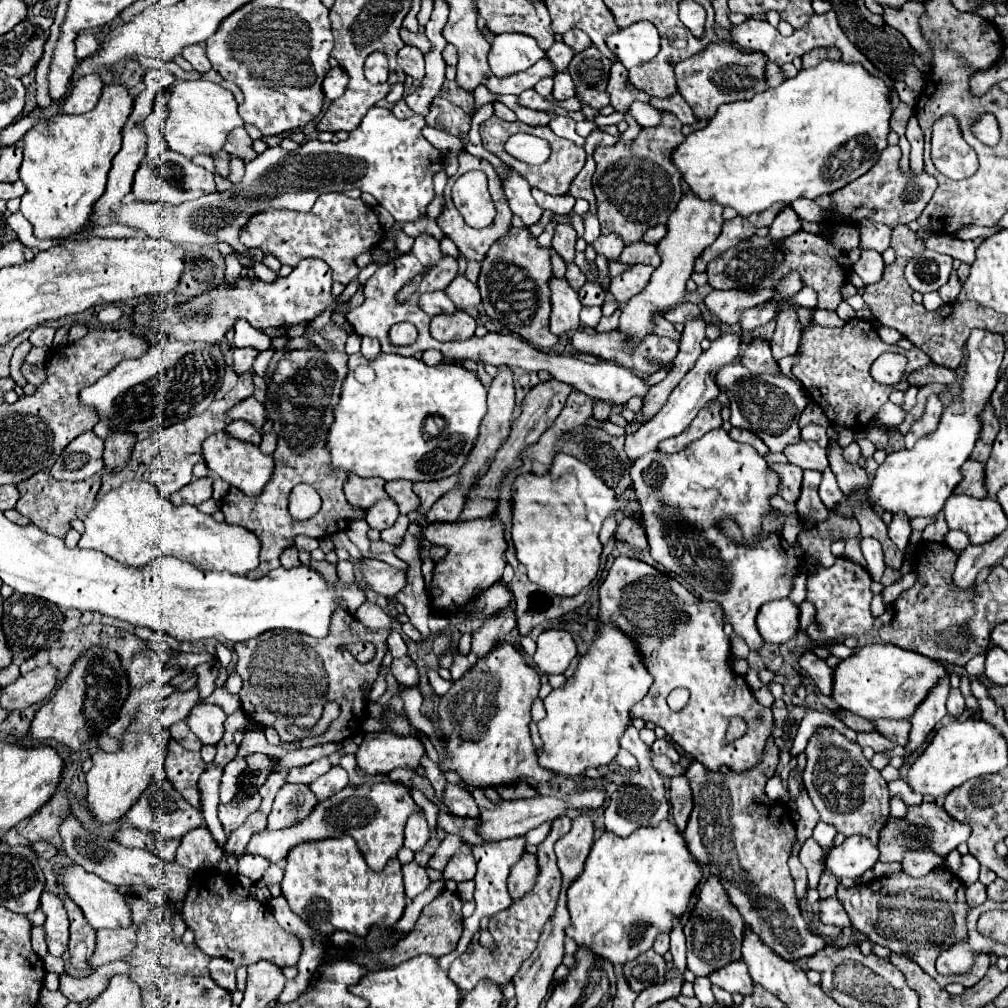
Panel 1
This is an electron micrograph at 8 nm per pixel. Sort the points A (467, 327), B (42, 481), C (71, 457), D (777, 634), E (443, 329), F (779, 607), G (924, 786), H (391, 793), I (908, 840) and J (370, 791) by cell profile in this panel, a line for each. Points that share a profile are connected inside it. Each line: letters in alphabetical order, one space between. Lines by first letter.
A E
B
C
D F
G
H J
I

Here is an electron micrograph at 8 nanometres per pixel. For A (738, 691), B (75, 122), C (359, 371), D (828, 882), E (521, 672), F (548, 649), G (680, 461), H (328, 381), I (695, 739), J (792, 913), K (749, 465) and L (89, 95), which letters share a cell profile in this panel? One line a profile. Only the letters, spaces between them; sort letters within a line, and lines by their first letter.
A I
B
C
D
E
F
G K
H
J
L

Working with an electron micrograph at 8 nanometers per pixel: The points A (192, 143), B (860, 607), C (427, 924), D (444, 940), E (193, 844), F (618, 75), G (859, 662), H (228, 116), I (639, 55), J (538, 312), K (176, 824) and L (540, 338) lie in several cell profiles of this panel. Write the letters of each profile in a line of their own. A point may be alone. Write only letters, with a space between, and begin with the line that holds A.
A H
B
C D
E
F
G
I
J L
K

